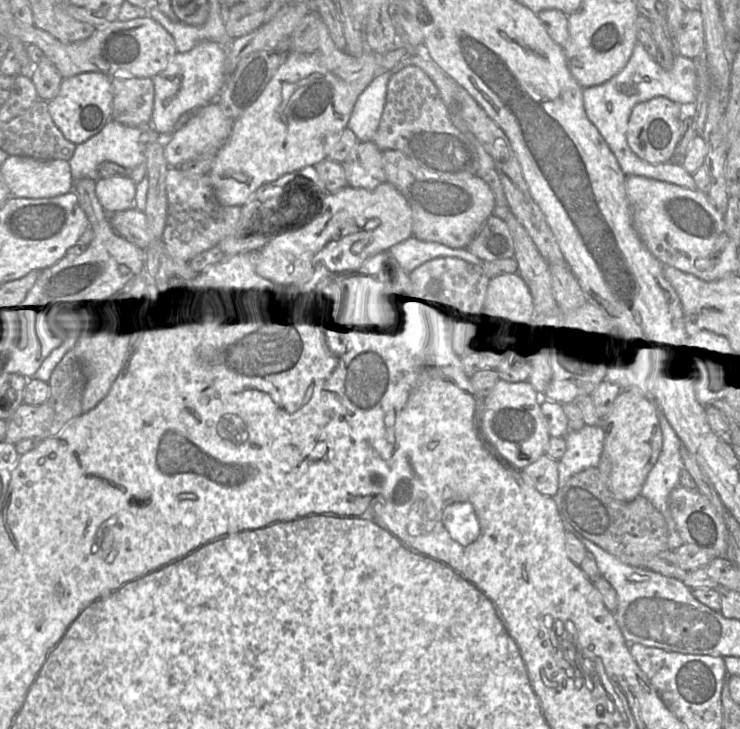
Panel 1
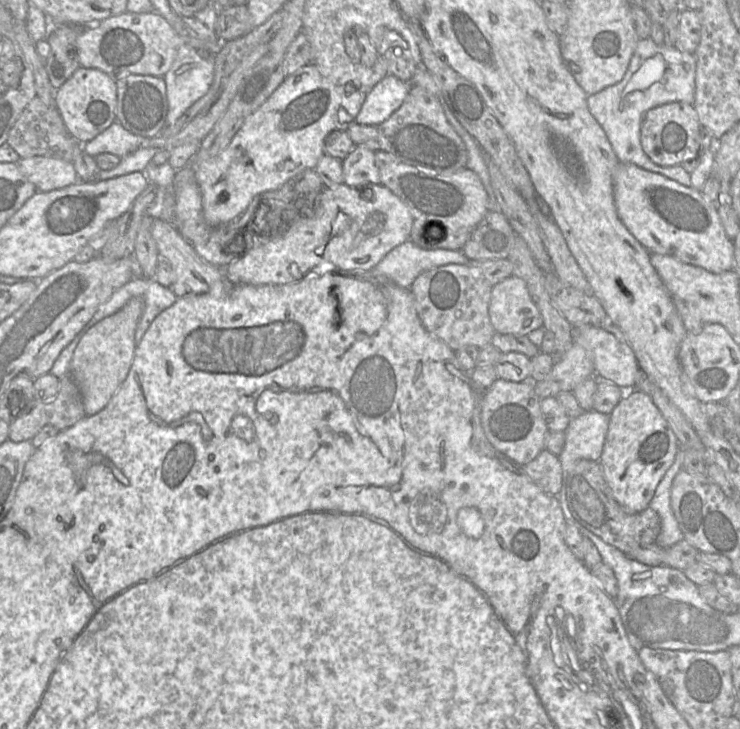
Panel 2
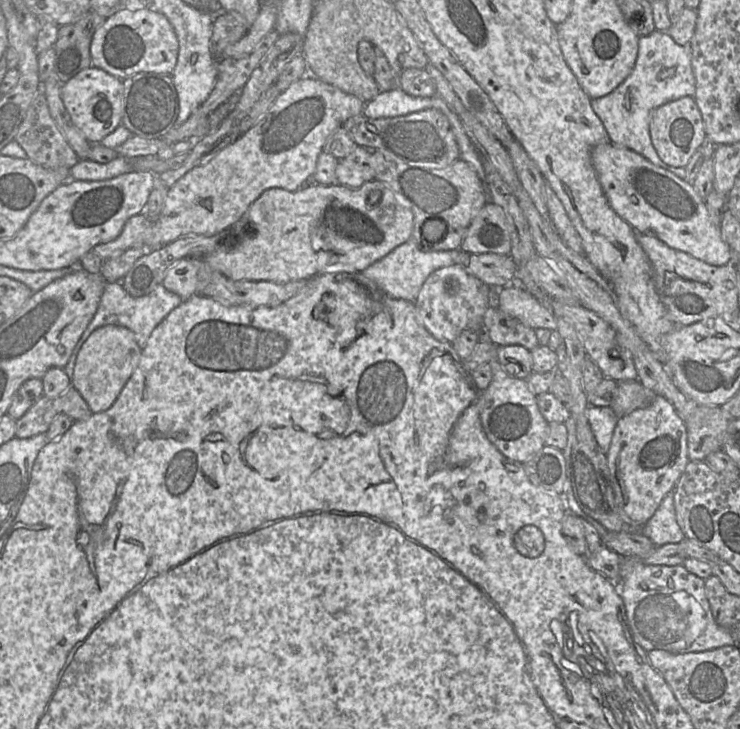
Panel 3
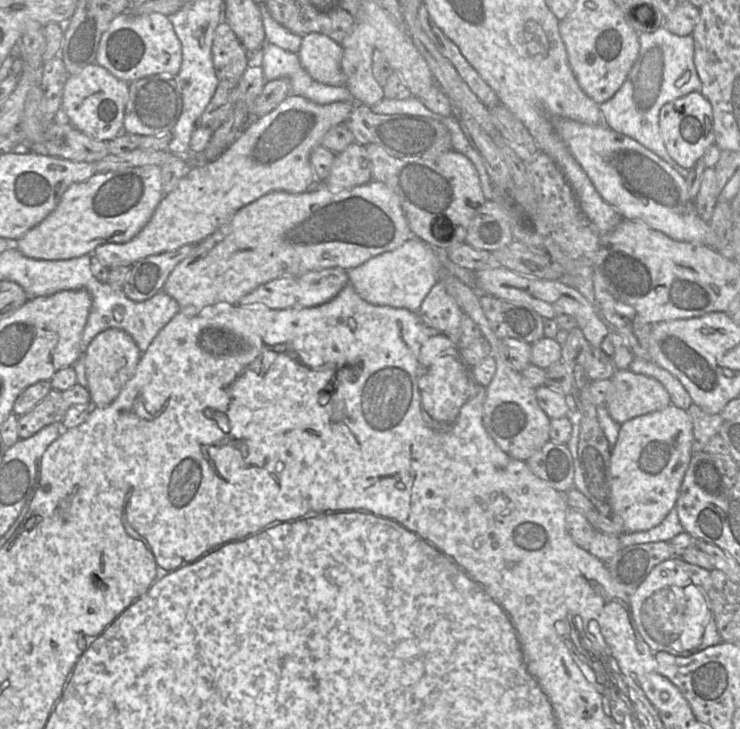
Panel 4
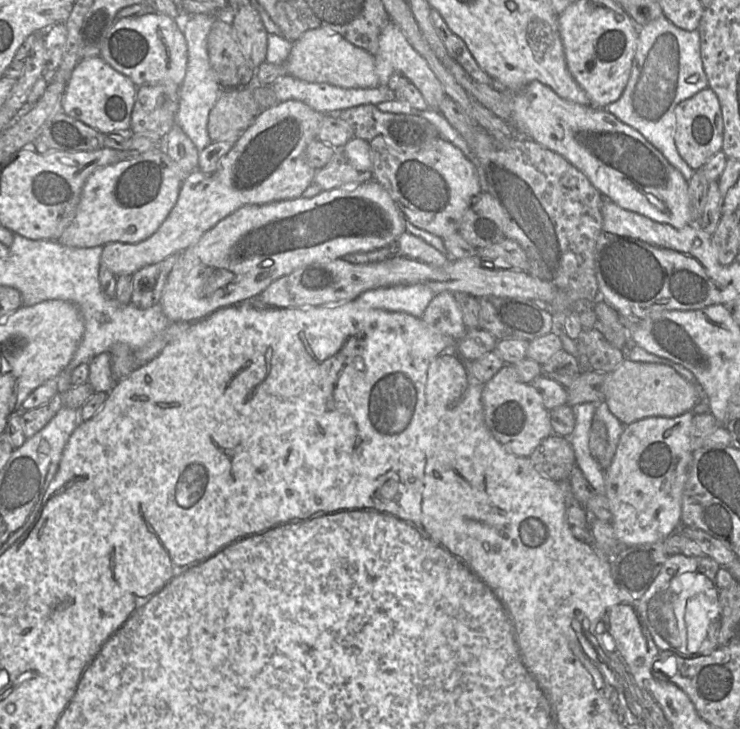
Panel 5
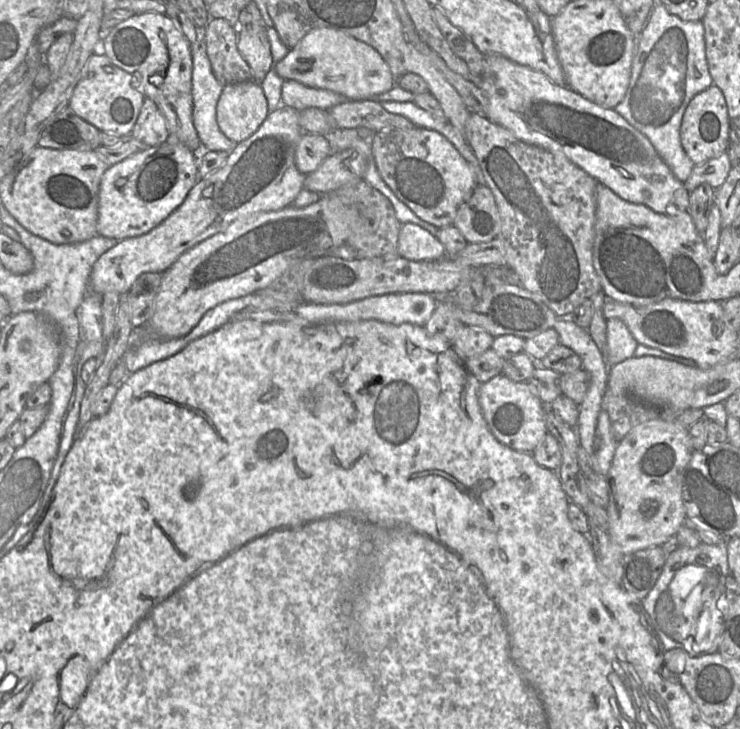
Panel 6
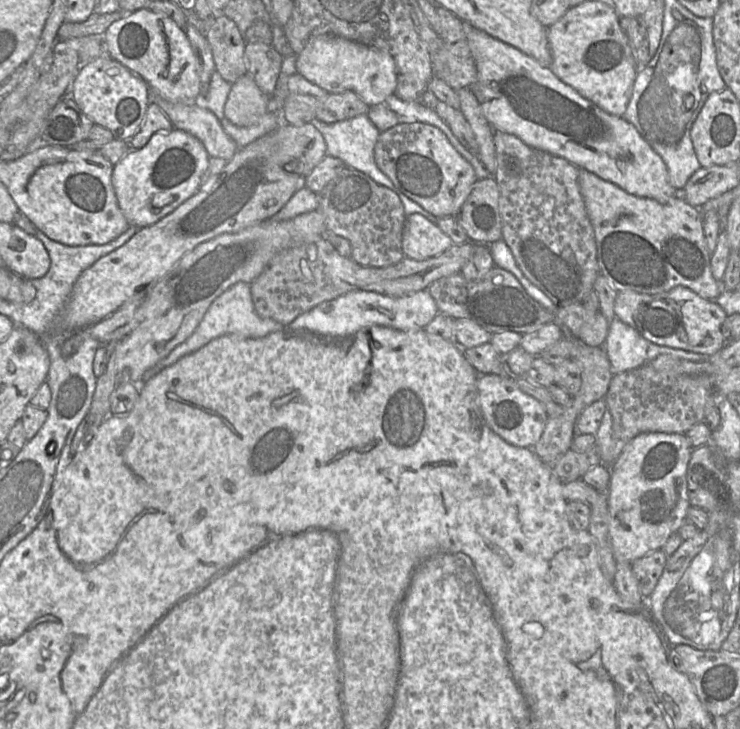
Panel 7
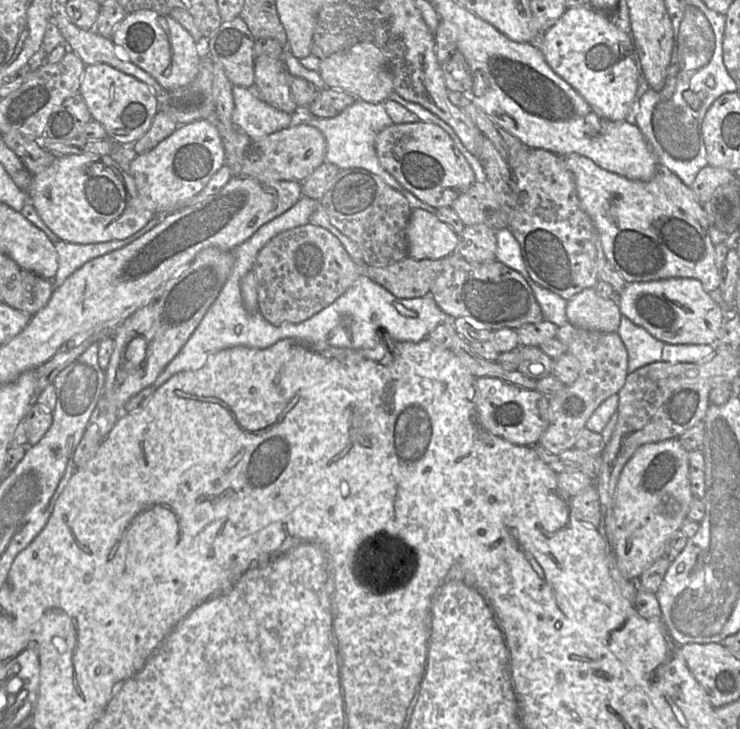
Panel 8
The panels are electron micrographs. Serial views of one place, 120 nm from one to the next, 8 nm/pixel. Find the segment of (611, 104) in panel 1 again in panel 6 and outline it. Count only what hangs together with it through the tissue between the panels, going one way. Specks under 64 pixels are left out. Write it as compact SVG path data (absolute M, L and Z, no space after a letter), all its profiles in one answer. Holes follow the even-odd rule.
M661 3L653 7L647 23L635 42L630 82L624 98L614 107L631 126L641 132L674 176L685 183L695 167L680 141L680 126L689 102L700 92L713 85L709 73L702 20L685 22L669 13Z

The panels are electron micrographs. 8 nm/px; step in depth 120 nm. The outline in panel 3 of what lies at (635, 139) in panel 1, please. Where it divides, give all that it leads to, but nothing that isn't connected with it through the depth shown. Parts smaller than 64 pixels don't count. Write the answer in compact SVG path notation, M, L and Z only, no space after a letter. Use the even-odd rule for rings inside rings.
M693 97L665 103L653 112L649 134L659 158L667 165L685 167L706 136L701 113Z

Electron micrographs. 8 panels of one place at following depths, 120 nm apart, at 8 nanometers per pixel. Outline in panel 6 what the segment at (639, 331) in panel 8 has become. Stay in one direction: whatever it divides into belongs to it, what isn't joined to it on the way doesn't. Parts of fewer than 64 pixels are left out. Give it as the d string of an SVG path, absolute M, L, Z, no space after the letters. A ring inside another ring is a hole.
M618 318L606 320L607 326L607 356L609 366L618 364L633 357L639 344L633 337L626 324Z

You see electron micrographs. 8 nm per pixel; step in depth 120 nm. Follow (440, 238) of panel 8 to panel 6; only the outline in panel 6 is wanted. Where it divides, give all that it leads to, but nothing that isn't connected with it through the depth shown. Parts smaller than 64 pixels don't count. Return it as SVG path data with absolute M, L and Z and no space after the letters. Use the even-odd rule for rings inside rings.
M402 224L398 239L398 255L413 261L439 260L446 256L439 239L421 226Z

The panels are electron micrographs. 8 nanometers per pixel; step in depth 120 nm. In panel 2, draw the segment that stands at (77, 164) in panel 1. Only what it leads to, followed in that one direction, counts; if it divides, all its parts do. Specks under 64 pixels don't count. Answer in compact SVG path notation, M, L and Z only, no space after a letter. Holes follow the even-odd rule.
M115 121L94 139L83 144L83 149L92 157L111 153L122 158L139 149L146 139L150 138L133 134Z

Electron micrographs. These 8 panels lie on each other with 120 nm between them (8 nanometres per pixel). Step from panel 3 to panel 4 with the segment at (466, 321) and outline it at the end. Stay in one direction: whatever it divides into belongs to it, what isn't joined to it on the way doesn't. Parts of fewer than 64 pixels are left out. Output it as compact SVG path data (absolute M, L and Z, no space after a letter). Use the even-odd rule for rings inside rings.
M441 280L431 288L417 313L423 323L459 343L463 312Z

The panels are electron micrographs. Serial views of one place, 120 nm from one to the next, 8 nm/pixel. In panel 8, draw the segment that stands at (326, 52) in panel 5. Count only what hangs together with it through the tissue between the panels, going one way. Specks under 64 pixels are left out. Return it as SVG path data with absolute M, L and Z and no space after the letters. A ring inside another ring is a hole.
M358 43L321 60L318 73L328 88L342 90L371 104L384 103L394 91L393 76L381 50L371 43Z

